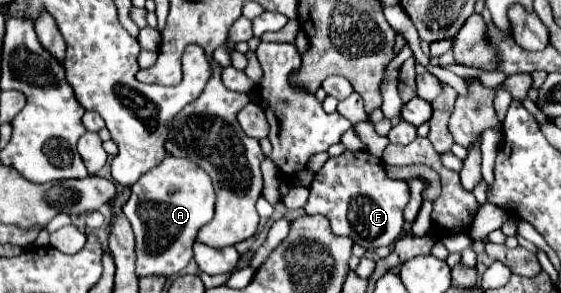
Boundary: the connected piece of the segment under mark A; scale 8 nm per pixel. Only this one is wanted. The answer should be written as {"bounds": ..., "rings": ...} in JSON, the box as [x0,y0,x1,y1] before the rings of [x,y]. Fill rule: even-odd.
{"bounds":[123,156,215,276],"rings":[[[167,156],[131,186],[123,214],[135,232],[137,276],[177,276],[193,258],[193,242],[201,226],[211,222],[215,190],[209,174],[187,158]]]}

